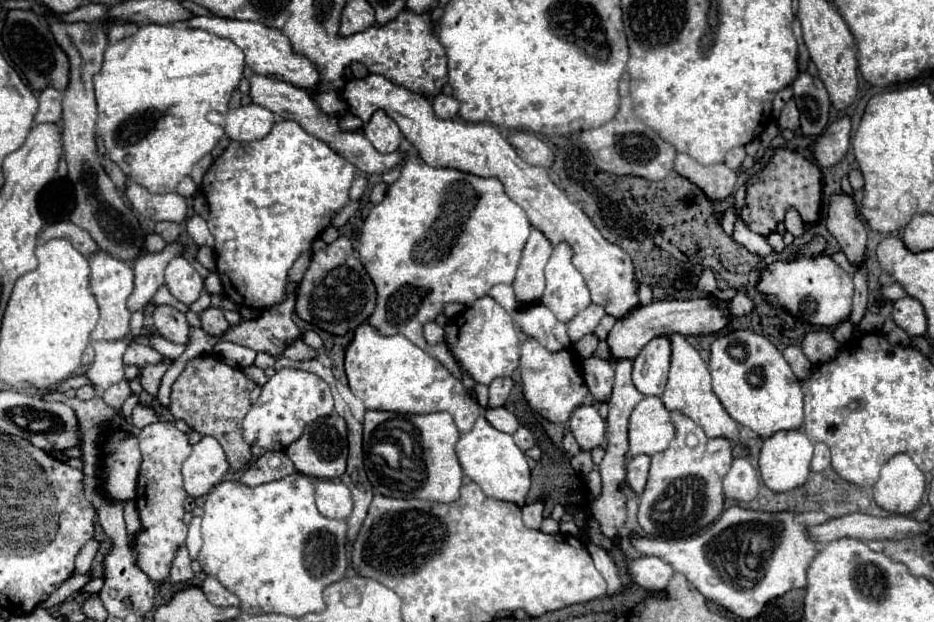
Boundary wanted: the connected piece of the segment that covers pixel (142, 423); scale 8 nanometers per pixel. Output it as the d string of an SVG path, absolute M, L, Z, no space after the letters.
M137 404L135 410L133 410L133 414L131 414L131 422L133 422L133 426L137 426L137 428L141 430L141 428L145 428L147 424L157 422L157 416L155 416L155 412L153 412L151 408L145 408L145 406Z

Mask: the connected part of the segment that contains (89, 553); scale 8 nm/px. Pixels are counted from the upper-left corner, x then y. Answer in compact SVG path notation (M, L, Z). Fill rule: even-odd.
M91 538L85 546L83 546L83 550L81 550L81 554L77 554L77 562L75 562L75 574L85 574L85 572L89 572L89 568L91 568L91 562L93 562L93 558L95 558L95 554L99 552L99 540L95 540L95 538Z

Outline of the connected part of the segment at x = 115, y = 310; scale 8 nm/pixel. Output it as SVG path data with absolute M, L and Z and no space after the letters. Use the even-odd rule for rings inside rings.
M97 252L97 254L89 256L89 264L91 264L91 290L93 290L97 304L99 304L99 310L101 310L99 322L97 322L91 338L97 340L97 342L123 340L131 330L131 324L129 324L131 312L127 310L127 300L129 300L129 296L133 294L133 288L135 288L133 268L131 268L129 262L113 258L105 252Z

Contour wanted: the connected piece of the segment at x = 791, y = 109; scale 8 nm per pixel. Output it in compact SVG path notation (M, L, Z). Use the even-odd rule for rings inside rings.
M789 100L783 110L781 110L781 116L777 118L777 124L781 130L789 128L789 130L797 130L799 128L799 112L797 112L797 106L793 100Z

